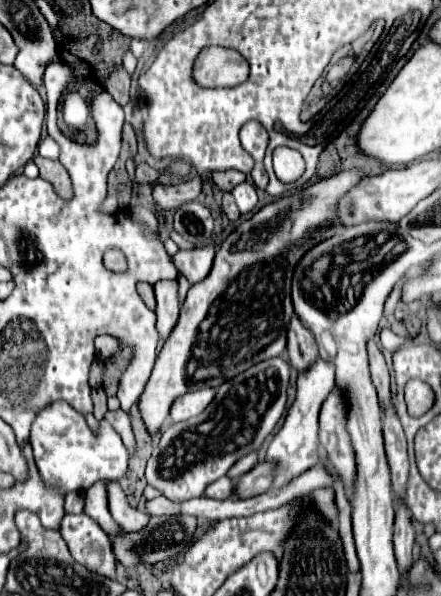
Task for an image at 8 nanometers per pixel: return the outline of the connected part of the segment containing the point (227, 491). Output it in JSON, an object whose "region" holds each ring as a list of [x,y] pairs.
{"region":[[[223,477],[223,479],[217,479],[213,485],[209,485],[205,495],[211,499],[229,499],[229,497],[233,499],[233,495],[235,495],[233,487],[235,487],[235,481],[229,477]]]}

